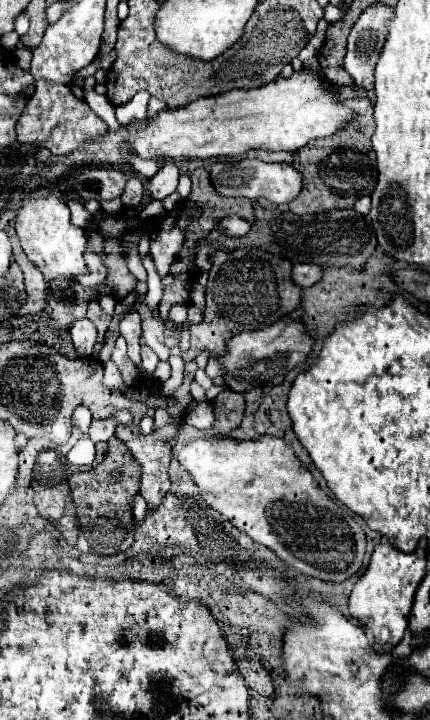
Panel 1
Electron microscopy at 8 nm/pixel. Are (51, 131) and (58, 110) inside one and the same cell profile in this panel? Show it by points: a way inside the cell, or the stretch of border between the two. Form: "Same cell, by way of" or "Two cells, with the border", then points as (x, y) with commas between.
Same cell, by way of (47, 129)

